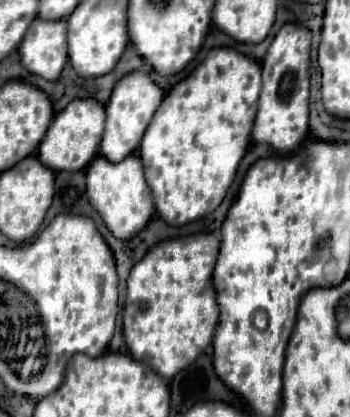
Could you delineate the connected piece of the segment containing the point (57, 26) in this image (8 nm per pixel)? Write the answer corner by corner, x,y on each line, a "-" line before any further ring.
36,17
20,45
24,69
46,81
56,81
66,65
66,21
42,21

